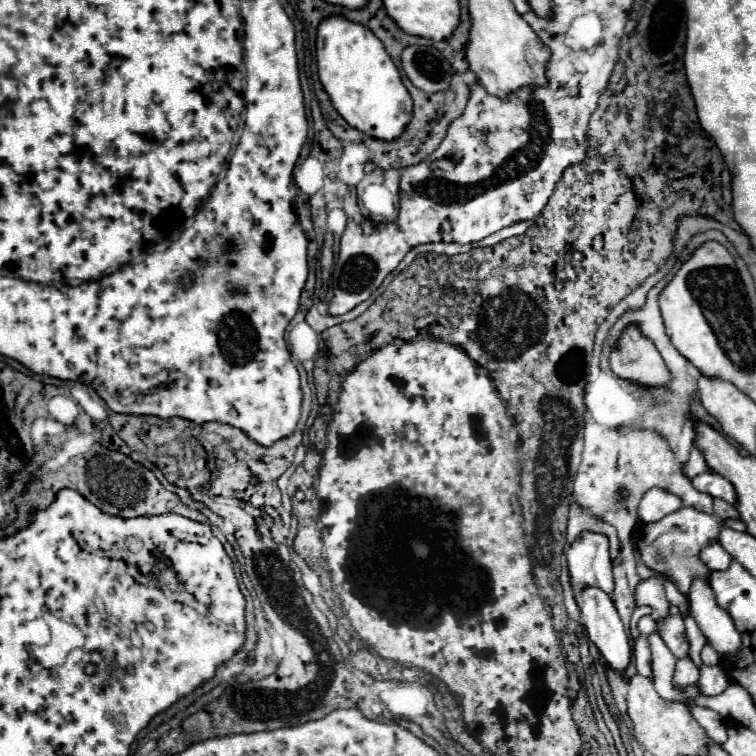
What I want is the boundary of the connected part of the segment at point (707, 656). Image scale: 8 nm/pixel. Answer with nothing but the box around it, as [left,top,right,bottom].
[702,644,720,666]

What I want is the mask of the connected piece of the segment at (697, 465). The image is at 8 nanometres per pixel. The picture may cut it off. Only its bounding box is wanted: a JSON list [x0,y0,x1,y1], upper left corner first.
[686,448,712,478]

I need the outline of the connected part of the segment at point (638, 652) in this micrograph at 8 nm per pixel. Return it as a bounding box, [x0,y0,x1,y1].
[634,638,652,678]

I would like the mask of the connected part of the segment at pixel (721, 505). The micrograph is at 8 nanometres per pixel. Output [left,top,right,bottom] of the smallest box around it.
[714,498,738,520]

